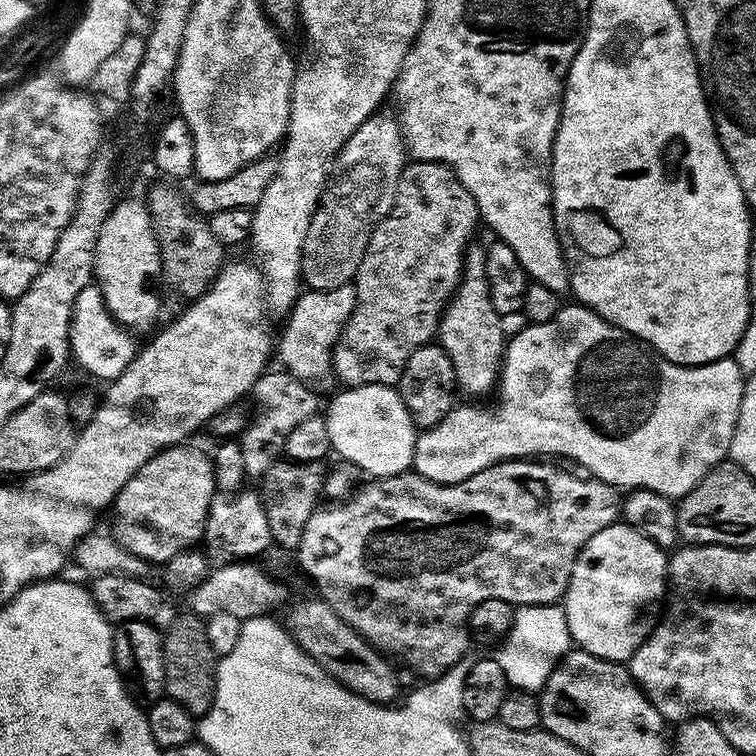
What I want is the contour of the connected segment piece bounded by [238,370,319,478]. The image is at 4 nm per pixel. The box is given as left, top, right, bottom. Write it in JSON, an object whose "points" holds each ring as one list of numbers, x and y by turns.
{"points":[[287,370,272,371,265,371,255,382,252,399,256,402,256,412,253,412,238,440,242,458,245,459,247,477,250,478,263,477,270,465,281,457,288,433,306,418,317,415,319,411,319,395,315,389,294,378]]}

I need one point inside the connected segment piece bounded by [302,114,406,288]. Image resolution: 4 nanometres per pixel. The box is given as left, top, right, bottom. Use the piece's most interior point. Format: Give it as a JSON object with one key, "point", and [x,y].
{"point":[361,189]}

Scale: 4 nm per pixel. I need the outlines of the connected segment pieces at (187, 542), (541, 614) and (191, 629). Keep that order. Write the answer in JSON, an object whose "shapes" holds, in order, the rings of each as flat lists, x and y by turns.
{"shapes":[[[188,444,176,445,160,451,150,462,140,468,134,478,127,480,126,486,116,496,110,508,111,535,122,547,130,550,130,554,147,560,152,566,156,564,164,566,175,555,201,543,211,498,218,491,209,453,189,446]],[[529,604,516,608,512,629,495,649,494,659,500,663,506,678,514,682,517,689,539,690,572,643,566,614,560,604]],[[195,614,183,615,163,633,164,691,167,699,181,704,193,718,199,718,208,713,216,693,218,657,208,641,205,621]]]}

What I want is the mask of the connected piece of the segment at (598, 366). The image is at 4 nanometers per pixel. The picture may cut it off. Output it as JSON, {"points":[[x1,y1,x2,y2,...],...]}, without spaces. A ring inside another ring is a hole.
{"points":[[571,302,572,304,565,303,560,307,558,311,554,314,554,318,550,322,542,322,541,324,534,324,531,322,525,323,524,329,517,334,516,337,509,339,507,341,504,350,504,362,500,366,500,378,498,381,498,393,500,392,500,397,496,400,496,412,491,412,488,408,479,408,479,403,476,402,464,402,468,404,461,403,459,406,453,407,450,414,446,414,446,418,442,418,442,422,438,426,433,428,423,429,422,432,422,442,417,443,416,449,413,452,413,460,411,467,420,476,425,476,430,482,435,484,457,484,462,482,466,478,470,478,474,474,478,474,478,470,486,470,491,464,499,464,501,460,514,460,517,458,556,458,552,456,566,456,568,459,573,460,576,464,581,464,583,471,587,473,589,477,601,480,607,484,612,484,617,490,631,490,633,488,645,488,651,492,657,492,660,496,671,496,673,498,679,498,687,494,690,490,694,490,694,486,698,486,698,482,702,482,702,478,706,475,708,471,712,469,715,464,721,463,729,455,731,450,731,438,734,437,735,423,738,422,739,407,742,406,742,398,744,392,744,385,746,381,746,374,743,370,736,365,735,359,729,358,727,360,715,360,709,364,699,364,698,366,690,366,689,368,684,367,682,364,675,364,670,362,665,356,657,354,654,349,649,345,644,343,636,336,632,336,629,332,623,332,618,326,614,326,610,322,606,322,602,319,597,312,593,312,591,308,584,307,583,304,579,302]]}

